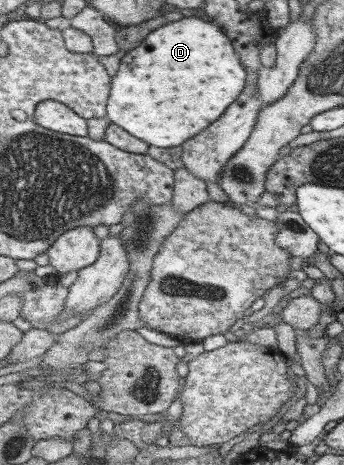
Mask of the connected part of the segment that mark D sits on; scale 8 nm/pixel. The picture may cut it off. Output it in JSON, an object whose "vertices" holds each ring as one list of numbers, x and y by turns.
{"vertices":[[183,17,151,31,137,47,120,58,120,66,112,77,112,93,108,101,108,115,113,124,123,127,129,135,145,141,148,146,167,148,180,146,191,135,203,131,237,99,245,85,245,71,229,39,213,22,197,17]]}

